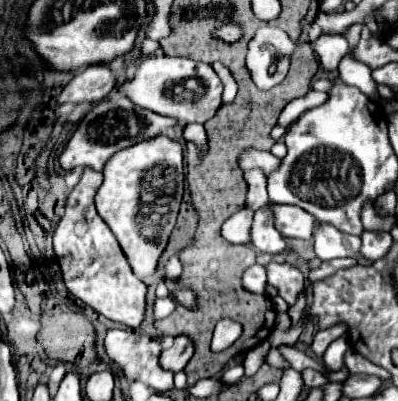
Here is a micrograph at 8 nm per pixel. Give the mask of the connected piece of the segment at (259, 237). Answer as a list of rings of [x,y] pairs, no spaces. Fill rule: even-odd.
[[[262,207],[260,213],[254,215],[254,225],[252,225],[252,239],[250,245],[256,251],[262,253],[282,253],[286,249],[286,241],[284,237],[278,233],[278,229],[274,227],[274,215],[270,207]]]

